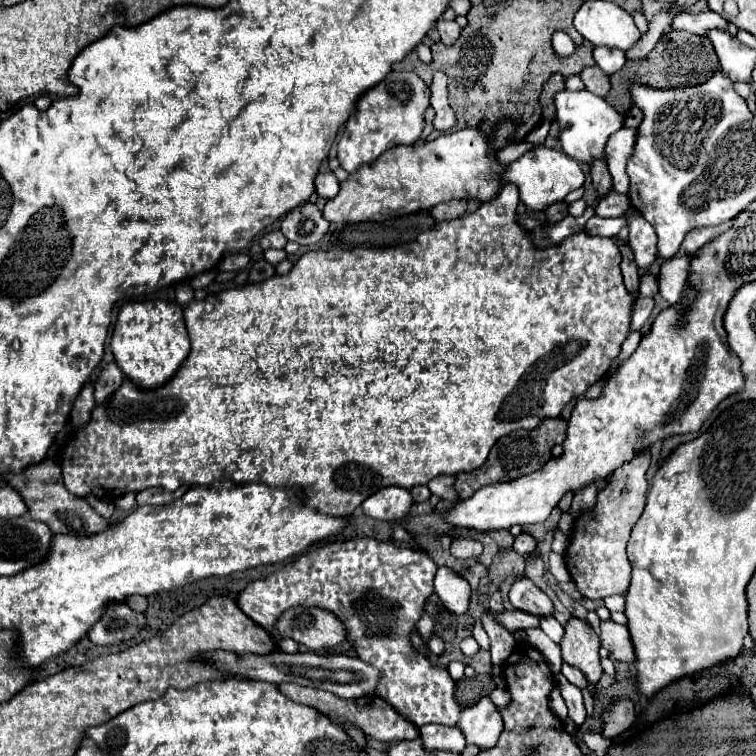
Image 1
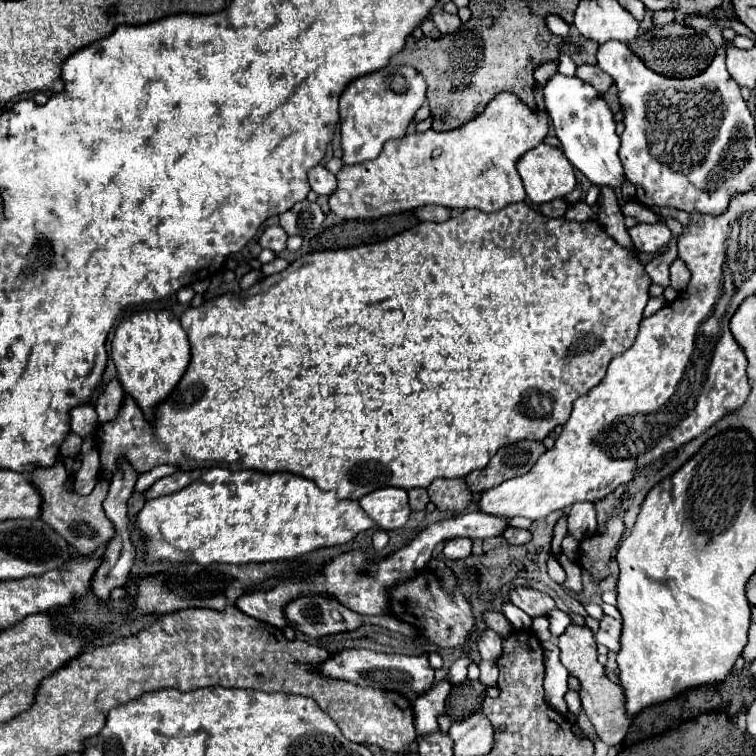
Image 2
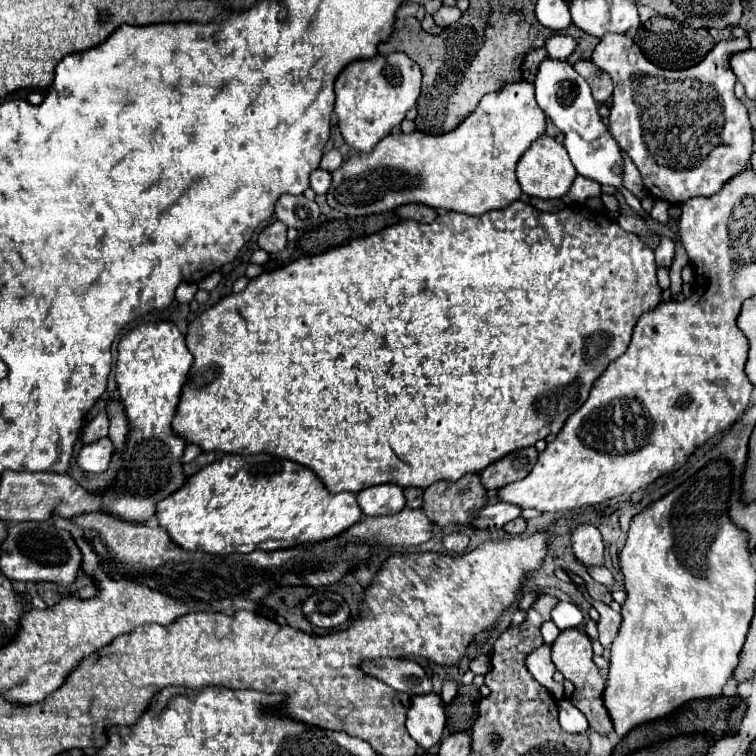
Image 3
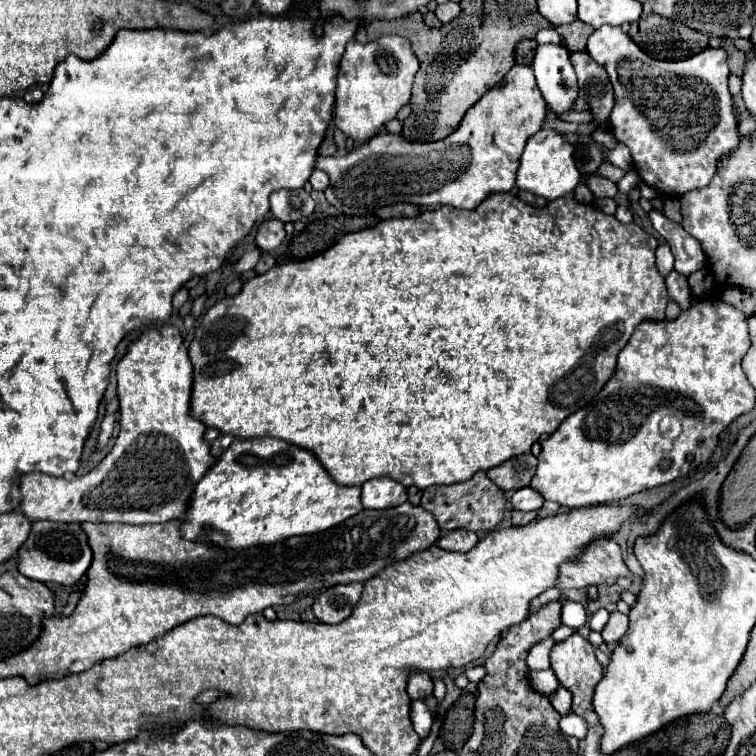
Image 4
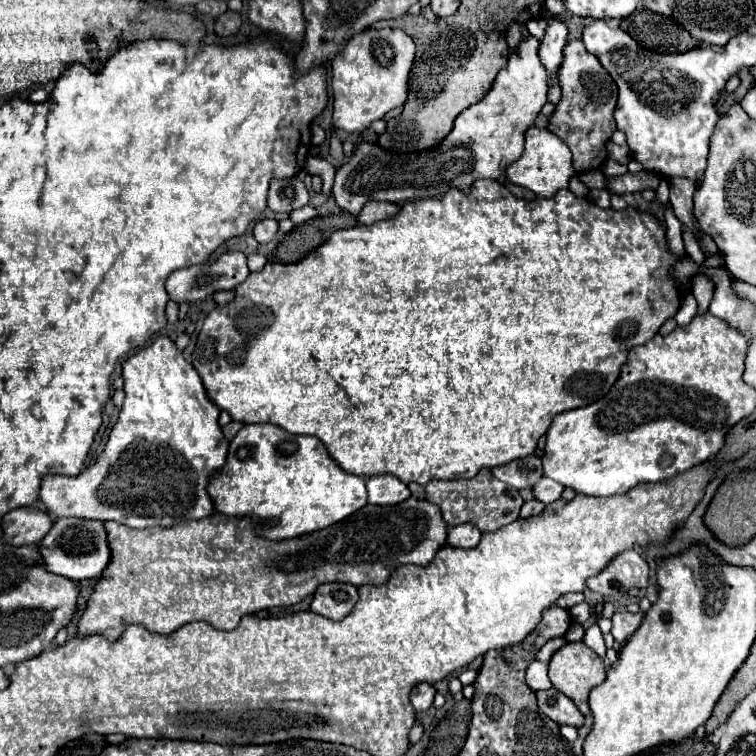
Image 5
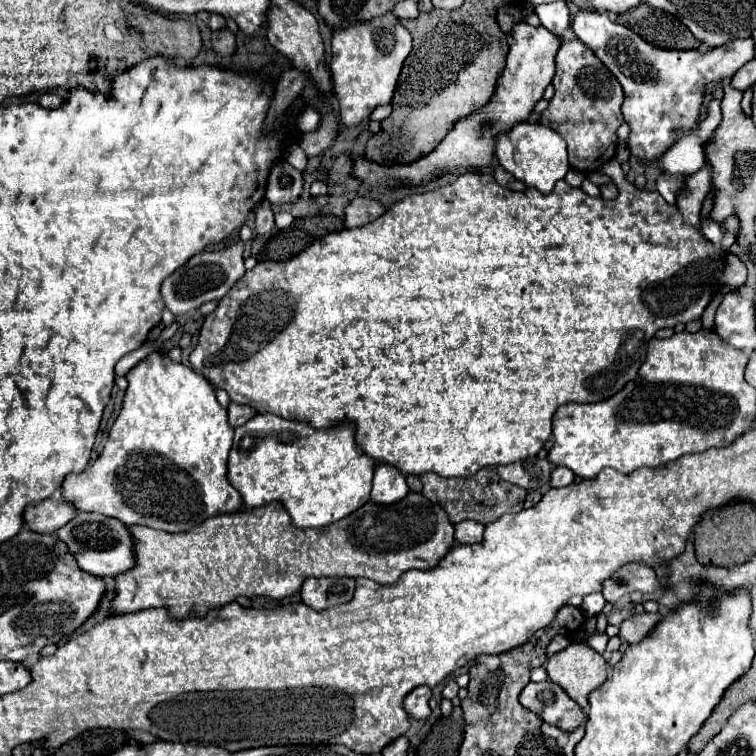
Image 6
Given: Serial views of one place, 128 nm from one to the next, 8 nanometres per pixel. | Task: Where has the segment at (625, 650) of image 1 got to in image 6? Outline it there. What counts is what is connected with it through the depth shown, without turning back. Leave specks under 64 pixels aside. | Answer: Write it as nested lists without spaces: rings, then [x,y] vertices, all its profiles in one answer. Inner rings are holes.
[[[648,612],[636,614],[636,616],[632,616],[632,618],[622,622],[620,636],[624,640],[628,640],[630,644],[638,644],[638,642],[642,642],[654,630],[654,626],[660,620],[662,620],[662,614],[658,614],[658,612],[656,614],[648,614]]]

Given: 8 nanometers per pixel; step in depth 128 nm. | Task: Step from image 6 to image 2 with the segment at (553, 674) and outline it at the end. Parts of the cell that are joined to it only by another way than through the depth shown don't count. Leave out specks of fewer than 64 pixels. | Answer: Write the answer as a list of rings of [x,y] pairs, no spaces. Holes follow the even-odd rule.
[[[570,624],[566,628],[566,632],[558,638],[558,648],[560,648],[560,662],[566,666],[566,670],[572,676],[576,676],[580,680],[582,688],[578,694],[582,700],[582,708],[588,714],[590,722],[594,724],[598,738],[602,742],[606,742],[608,746],[620,744],[630,726],[630,718],[624,710],[624,694],[622,694],[620,686],[606,678],[604,666],[596,660],[596,642],[594,642],[592,630],[588,626]]]

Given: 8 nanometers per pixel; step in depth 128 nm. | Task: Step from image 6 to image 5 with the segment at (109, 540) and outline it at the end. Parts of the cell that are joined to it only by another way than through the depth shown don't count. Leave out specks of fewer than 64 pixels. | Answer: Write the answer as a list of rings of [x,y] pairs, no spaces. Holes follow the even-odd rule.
[[[58,518],[52,530],[42,538],[40,552],[46,568],[54,574],[72,578],[76,582],[86,578],[102,576],[110,560],[108,534],[104,532],[104,522],[100,520],[80,520],[80,518]],[[58,548],[58,550],[56,550]]]

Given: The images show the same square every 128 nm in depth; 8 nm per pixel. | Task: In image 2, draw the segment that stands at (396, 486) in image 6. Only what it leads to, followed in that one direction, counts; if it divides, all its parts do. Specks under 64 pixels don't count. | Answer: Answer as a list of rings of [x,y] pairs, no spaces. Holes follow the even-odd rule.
[[[378,488],[360,498],[360,506],[384,530],[404,526],[410,516],[408,494],[402,488]]]

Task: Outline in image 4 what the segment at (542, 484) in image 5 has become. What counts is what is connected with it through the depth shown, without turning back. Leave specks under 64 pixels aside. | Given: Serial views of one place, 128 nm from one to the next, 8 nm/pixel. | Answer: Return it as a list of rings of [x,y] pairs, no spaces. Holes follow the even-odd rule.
[[[520,488],[512,494],[510,504],[514,510],[540,510],[544,506],[544,498],[540,498],[540,494],[534,488]]]

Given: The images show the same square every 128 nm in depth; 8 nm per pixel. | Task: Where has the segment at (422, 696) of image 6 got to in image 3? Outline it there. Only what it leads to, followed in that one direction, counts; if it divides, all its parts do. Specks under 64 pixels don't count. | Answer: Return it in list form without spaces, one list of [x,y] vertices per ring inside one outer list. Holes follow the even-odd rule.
[[[378,658],[362,664],[364,672],[384,680],[394,690],[406,692],[408,696],[430,694],[432,682],[426,676],[424,668],[414,660],[394,660],[394,658]]]

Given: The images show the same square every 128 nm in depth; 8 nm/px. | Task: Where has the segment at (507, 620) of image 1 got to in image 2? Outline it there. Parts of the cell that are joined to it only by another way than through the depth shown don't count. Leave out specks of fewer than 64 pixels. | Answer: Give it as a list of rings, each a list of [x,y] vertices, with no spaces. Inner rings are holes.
[[[546,616],[536,618],[536,620],[532,622],[532,628],[536,630],[536,636],[538,636],[542,642],[550,642],[550,640],[552,640],[552,632],[550,632],[550,628],[548,628],[548,618],[546,618]]]

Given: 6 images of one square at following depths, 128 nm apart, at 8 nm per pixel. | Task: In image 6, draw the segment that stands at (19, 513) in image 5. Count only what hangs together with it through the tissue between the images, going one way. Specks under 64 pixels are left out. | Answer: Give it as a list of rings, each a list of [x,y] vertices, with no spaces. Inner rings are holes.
[[[60,492],[44,498],[42,502],[26,506],[24,522],[30,530],[40,534],[52,534],[60,530],[64,524],[68,524],[76,516],[76,508],[72,510],[70,504],[60,496]]]

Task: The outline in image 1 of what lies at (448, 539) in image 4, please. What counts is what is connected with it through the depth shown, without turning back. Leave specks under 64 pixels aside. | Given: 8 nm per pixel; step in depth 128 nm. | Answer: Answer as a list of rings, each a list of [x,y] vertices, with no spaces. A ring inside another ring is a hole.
[[[454,538],[450,554],[454,558],[478,558],[482,554],[482,544],[472,538]]]

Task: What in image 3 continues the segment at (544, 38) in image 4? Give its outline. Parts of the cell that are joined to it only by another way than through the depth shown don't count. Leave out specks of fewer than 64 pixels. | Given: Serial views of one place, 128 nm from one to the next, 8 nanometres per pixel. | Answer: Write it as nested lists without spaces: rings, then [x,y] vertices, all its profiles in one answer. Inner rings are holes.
[[[554,34],[550,38],[546,38],[546,52],[550,58],[560,58],[560,60],[566,60],[574,48],[576,48],[576,40],[570,38],[570,36],[560,36],[560,34]]]

